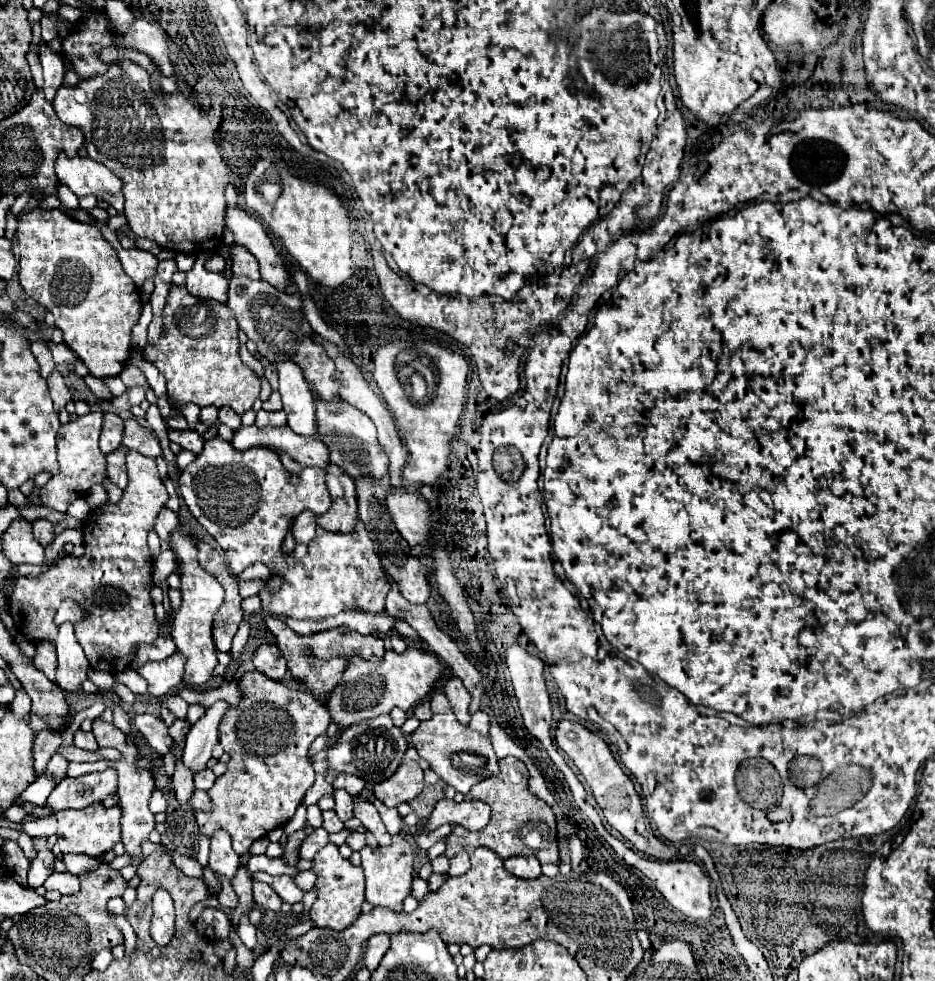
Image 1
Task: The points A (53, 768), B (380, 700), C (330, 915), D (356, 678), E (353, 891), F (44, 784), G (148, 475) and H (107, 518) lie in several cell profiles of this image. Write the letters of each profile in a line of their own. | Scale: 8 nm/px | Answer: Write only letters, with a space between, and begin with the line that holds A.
A
B D
C E
F
G H

